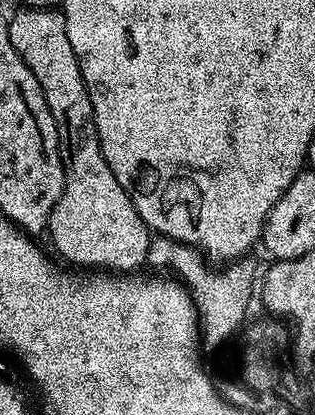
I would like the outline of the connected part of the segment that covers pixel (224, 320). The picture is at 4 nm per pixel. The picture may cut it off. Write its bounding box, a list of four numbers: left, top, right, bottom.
[146,235,258,349]

